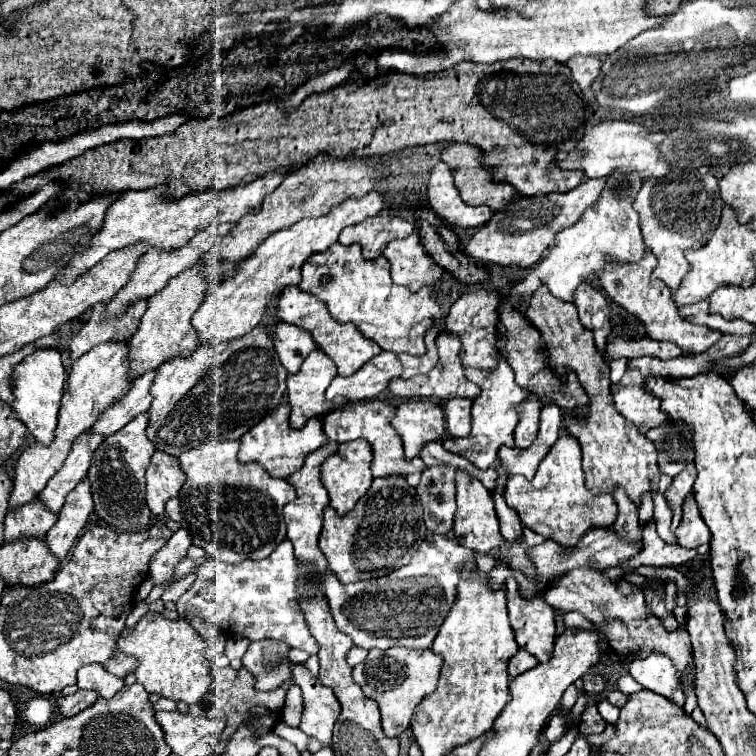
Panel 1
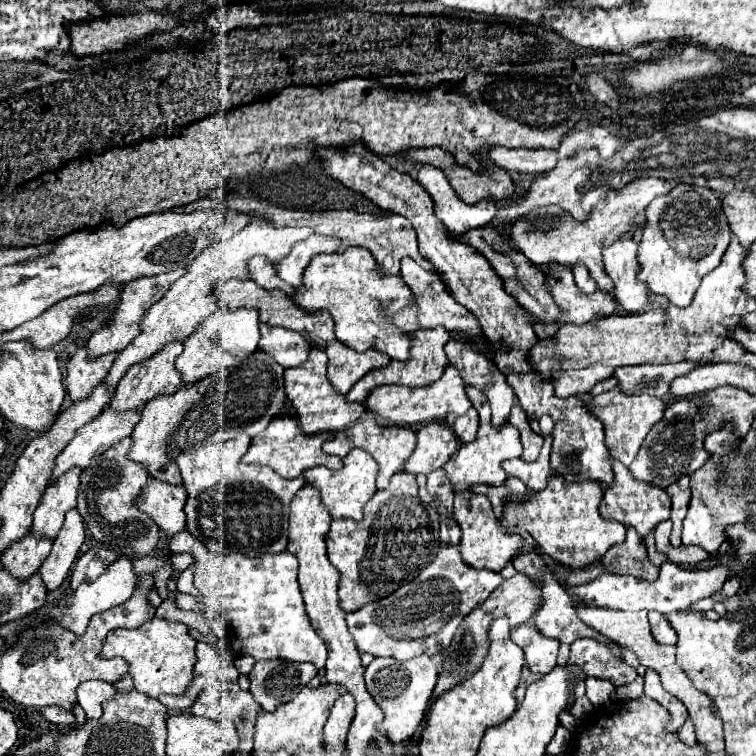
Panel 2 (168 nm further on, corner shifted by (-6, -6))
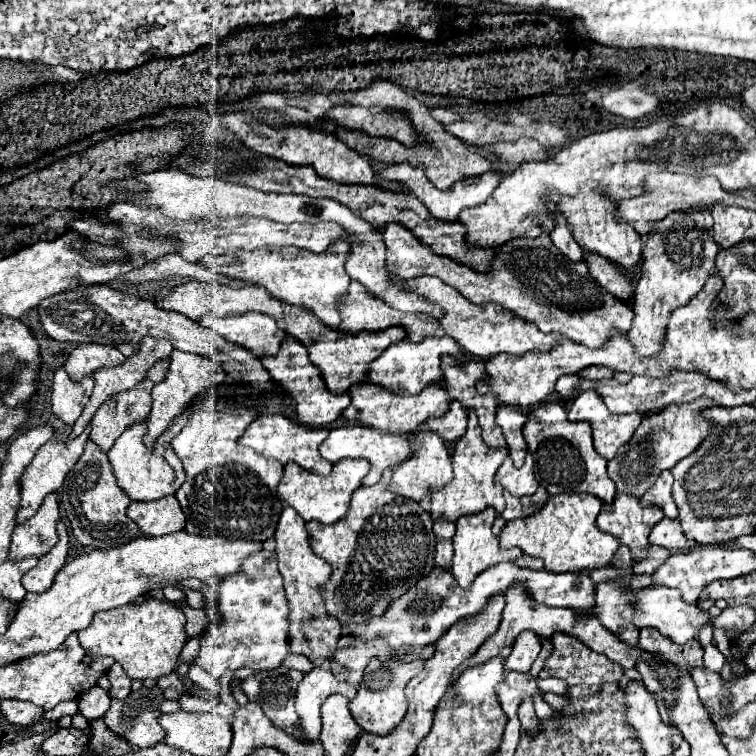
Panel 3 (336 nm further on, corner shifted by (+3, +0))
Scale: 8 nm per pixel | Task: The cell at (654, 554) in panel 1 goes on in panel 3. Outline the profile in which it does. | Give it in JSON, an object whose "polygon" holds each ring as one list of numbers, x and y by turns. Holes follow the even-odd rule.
{"polygon":[[663,518,659,524,655,524,655,528,649,534,649,542,655,546,663,546,669,552,687,552,693,548,693,542,685,538,679,520,669,518]]}

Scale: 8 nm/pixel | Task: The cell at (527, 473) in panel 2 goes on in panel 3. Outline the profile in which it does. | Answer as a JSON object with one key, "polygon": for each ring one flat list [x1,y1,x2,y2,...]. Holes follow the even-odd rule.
{"polygon":[[531,452,525,458,523,468,515,468,511,458,507,458,497,474,495,474,495,482,501,484,505,490,509,490,513,496,529,496,537,490,537,480,533,474,533,460,531,460]]}

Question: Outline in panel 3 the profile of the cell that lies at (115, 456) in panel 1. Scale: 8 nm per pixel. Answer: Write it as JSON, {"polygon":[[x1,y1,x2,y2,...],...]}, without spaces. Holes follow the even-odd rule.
{"polygon":[[87,442,83,456,75,462,61,486,61,508,65,510,77,540,91,548,115,548,139,538,139,526,125,514,129,502,131,500,127,500,127,492,123,492,115,480,115,472,107,460,107,454,99,452,95,444]]}

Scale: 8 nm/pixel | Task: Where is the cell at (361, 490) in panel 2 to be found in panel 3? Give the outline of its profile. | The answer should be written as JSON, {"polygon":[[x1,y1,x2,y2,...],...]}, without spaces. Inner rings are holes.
{"polygon":[[347,458,347,460,335,462,333,472,329,476,319,476,319,474,303,470,299,464,289,462,285,466,285,474,279,482,279,496,289,506,293,506,303,520,307,520,307,522,317,520,317,522,323,522,323,524,333,524,347,514,351,494,353,494,353,490,357,490,361,486,361,480,369,472,369,468,371,466,367,464,367,460]]}

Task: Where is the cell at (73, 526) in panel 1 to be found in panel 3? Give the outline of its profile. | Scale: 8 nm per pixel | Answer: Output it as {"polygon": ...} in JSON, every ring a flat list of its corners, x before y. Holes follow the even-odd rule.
{"polygon":[[57,520,57,534,59,534,59,542,45,556,39,558,35,568,31,568,23,576,23,586,27,588,27,592,45,592,53,584,57,572,65,566,69,536,67,536,67,526,63,520]]}

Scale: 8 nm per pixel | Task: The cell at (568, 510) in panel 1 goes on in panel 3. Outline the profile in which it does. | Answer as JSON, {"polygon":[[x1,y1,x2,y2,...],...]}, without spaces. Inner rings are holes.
{"polygon":[[593,494,549,496,543,508,535,514,507,522,499,534,499,544,503,548,519,546,525,554,541,558,547,572,587,572,603,568,611,562,613,552,619,548,619,540,611,534,599,532,595,524,599,510,601,500]]}

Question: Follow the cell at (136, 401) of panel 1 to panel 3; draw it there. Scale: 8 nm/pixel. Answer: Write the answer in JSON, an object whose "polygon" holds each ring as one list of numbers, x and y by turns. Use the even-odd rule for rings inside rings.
{"polygon":[[91,424,83,430,83,434,79,434,75,440,49,440,47,444,43,444,41,448,39,448,39,452,35,454,35,458,33,458,33,462,25,468,25,472,23,472,23,476,21,476,21,508,19,508,19,512,17,512,17,524,21,524,21,522,25,522,27,518,31,518,35,512,37,512,37,508,41,506,41,502,43,502,43,498,49,494,49,492,55,492,61,484,63,484,63,480,65,480,65,476,67,476,67,472,73,468,73,464,79,460,79,456,83,454,83,448,85,448,85,444,89,442,89,434,91,434]]}

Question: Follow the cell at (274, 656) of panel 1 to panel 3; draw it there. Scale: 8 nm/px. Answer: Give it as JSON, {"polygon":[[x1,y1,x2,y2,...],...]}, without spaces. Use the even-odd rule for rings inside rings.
{"polygon":[[279,666,267,672,255,672,247,680,243,680,243,692,251,702,257,702,265,716,271,718,271,722,285,730,287,734,305,740,305,736,295,728,299,724,299,716,295,714,293,700,295,700,295,688,299,680,303,678,303,672,291,670,287,666]]}

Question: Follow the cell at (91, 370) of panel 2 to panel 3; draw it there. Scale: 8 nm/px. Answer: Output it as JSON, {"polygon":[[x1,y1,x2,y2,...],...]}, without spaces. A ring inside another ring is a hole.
{"polygon":[[59,368,53,376,53,394,51,394,53,412,65,424,71,426,79,418,83,406,87,404,93,384,95,384,93,376,87,376,87,380,79,380,79,384,75,384,75,380,67,376,65,368]]}

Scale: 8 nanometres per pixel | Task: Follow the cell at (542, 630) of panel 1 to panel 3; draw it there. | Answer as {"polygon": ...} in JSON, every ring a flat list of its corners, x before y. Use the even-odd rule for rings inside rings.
{"polygon":[[521,632,513,644,511,654,505,658,505,671,526,673,541,652,541,638,535,632]]}

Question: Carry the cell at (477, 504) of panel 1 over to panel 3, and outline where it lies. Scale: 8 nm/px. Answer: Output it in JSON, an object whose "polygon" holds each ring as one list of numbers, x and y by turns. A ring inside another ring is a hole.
{"polygon":[[487,508,487,512,477,512,477,516,461,516,455,524,457,524,457,532,453,536,453,546,455,546,455,554,453,554,453,566,451,572,457,580,457,584,461,588,469,588,473,578,483,572,489,566,495,566,499,562,509,562,513,558,519,558,523,552,519,548,511,548,505,550,499,546,499,538,493,536,491,532,491,524,495,520,495,512,491,512,491,508]]}

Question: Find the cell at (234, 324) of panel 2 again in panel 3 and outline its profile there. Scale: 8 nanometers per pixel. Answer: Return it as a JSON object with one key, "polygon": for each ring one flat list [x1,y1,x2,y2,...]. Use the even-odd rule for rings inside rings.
{"polygon":[[173,350,171,364,169,364,169,376,163,382,155,384,153,388,153,408,149,414,149,428,147,428,145,444,153,446,157,436,171,426,173,418,181,414,197,394,205,392,207,388,213,388,215,384,223,380,225,380,225,372,223,368,219,368,219,364,215,364,215,360,207,360,207,356,195,356,193,352]]}

